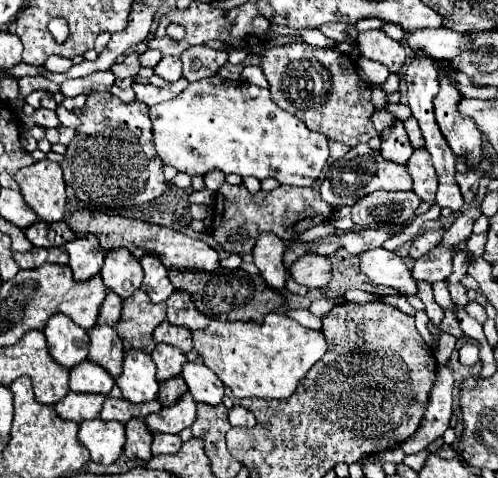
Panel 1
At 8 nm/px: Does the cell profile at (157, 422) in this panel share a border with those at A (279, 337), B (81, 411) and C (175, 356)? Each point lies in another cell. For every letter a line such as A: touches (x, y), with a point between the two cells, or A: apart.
A: apart
B: apart
C: apart

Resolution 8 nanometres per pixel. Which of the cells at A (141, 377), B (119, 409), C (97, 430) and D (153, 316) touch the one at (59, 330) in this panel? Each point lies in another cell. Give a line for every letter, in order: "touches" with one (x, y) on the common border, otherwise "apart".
A: apart
B: apart
C: apart
D: apart

